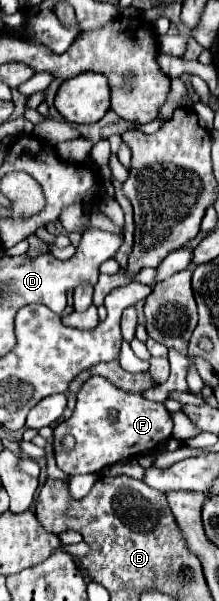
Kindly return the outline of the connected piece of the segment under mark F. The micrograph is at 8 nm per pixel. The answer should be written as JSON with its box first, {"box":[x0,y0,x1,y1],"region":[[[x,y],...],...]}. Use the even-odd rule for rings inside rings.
{"box":[55,377,173,475],"region":[[[91,377],[77,395],[73,415],[55,427],[55,461],[57,467],[67,475],[99,473],[121,459],[155,451],[161,441],[171,435],[171,431],[173,421],[163,403],[149,401],[141,393],[125,393],[111,381],[105,381],[105,377]],[[109,409],[119,411],[115,421],[109,419]],[[65,435],[75,439],[75,447],[69,451],[63,449]]]}

